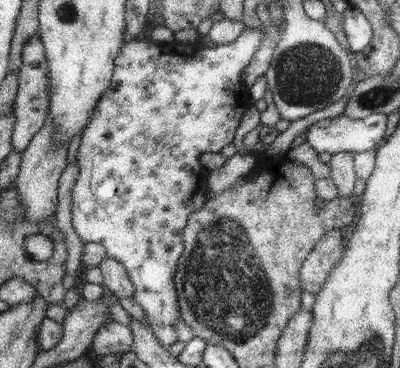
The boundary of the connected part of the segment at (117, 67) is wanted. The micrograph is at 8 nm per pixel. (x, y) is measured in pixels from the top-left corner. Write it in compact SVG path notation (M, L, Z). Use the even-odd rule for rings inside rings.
M246 27L241 34L229 44L220 44L206 48L196 41L194 43L182 44L180 42L158 44L153 41L138 42L138 40L130 40L127 44L123 44L120 53L114 58L113 78L110 80L110 86L102 92L101 98L98 100L97 107L93 112L93 116L88 120L88 124L84 126L81 134L81 144L77 149L75 156L78 173L74 179L74 185L70 187L70 206L72 206L72 226L74 232L78 235L79 240L84 244L94 242L100 244L104 253L108 258L114 258L116 262L120 262L126 270L126 274L130 282L134 285L133 300L142 306L144 314L146 314L147 324L152 328L152 334L156 336L156 340L160 342L160 346L167 350L170 344L176 342L176 333L174 333L174 324L181 316L176 301L176 289L174 289L174 271L176 270L177 260L180 253L183 252L182 230L186 224L189 214L194 210L198 210L206 201L206 192L209 191L208 185L204 177L209 173L203 165L198 162L200 154L215 153L224 146L231 144L234 130L238 126L244 111L255 104L245 93L245 85L241 81L242 71L252 59L252 55L261 44L262 31L256 31Z

